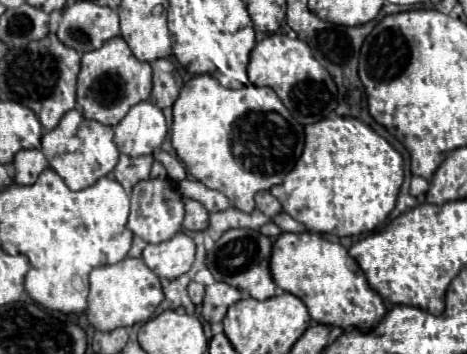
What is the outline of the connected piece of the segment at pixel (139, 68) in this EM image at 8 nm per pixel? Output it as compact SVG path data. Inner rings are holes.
M111 37L101 49L83 53L81 73L77 79L77 105L87 119L115 127L133 105L149 99L151 91L151 65L139 61L123 37Z

